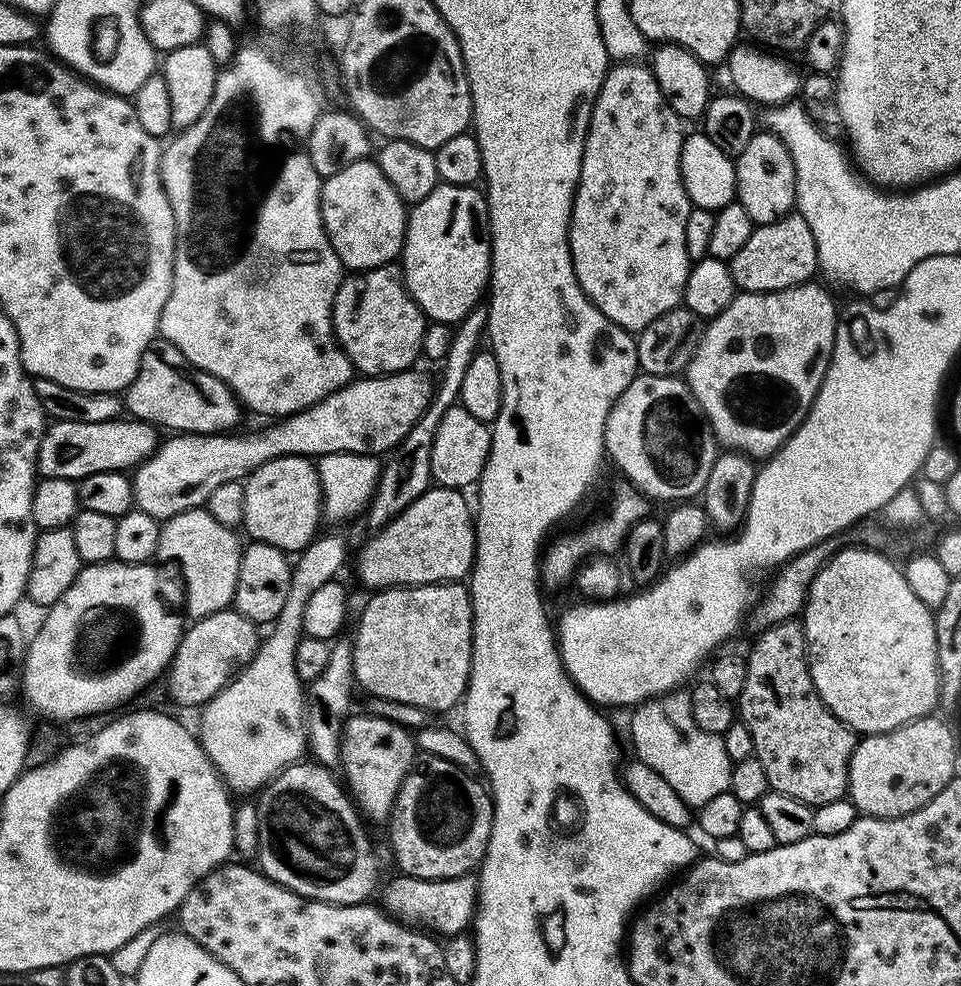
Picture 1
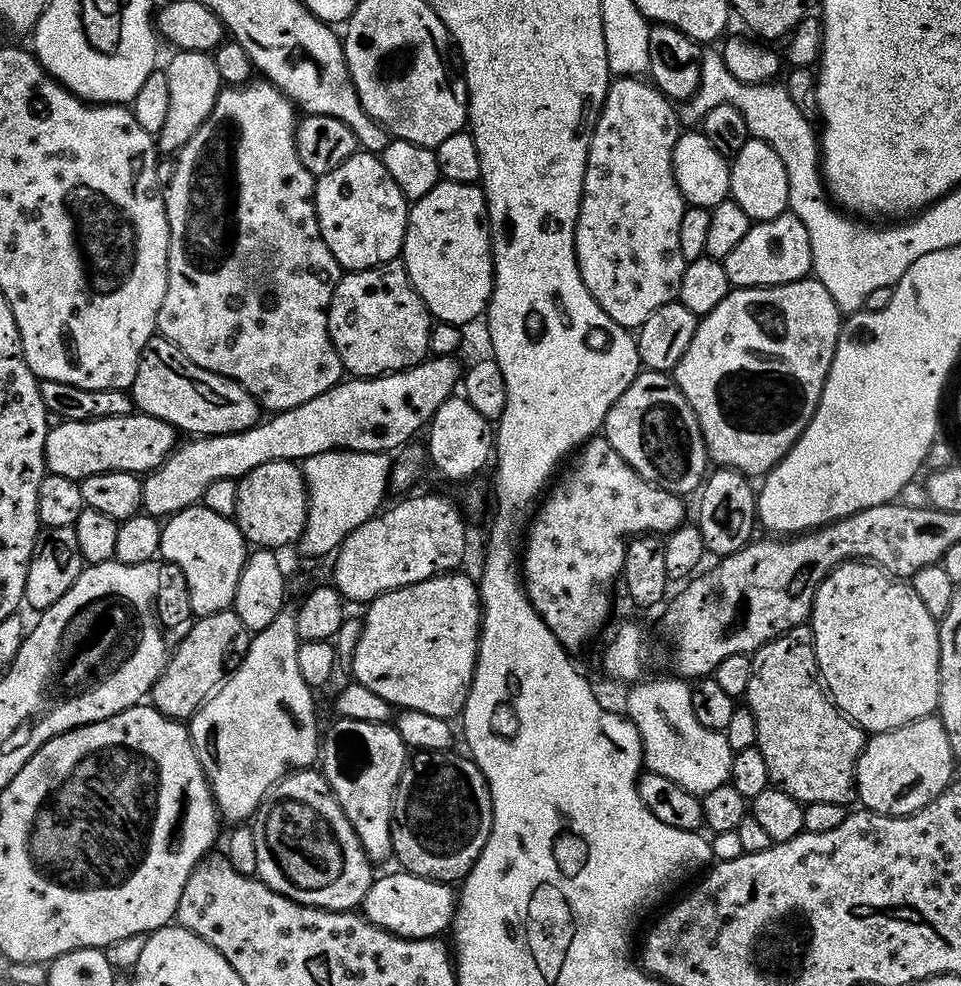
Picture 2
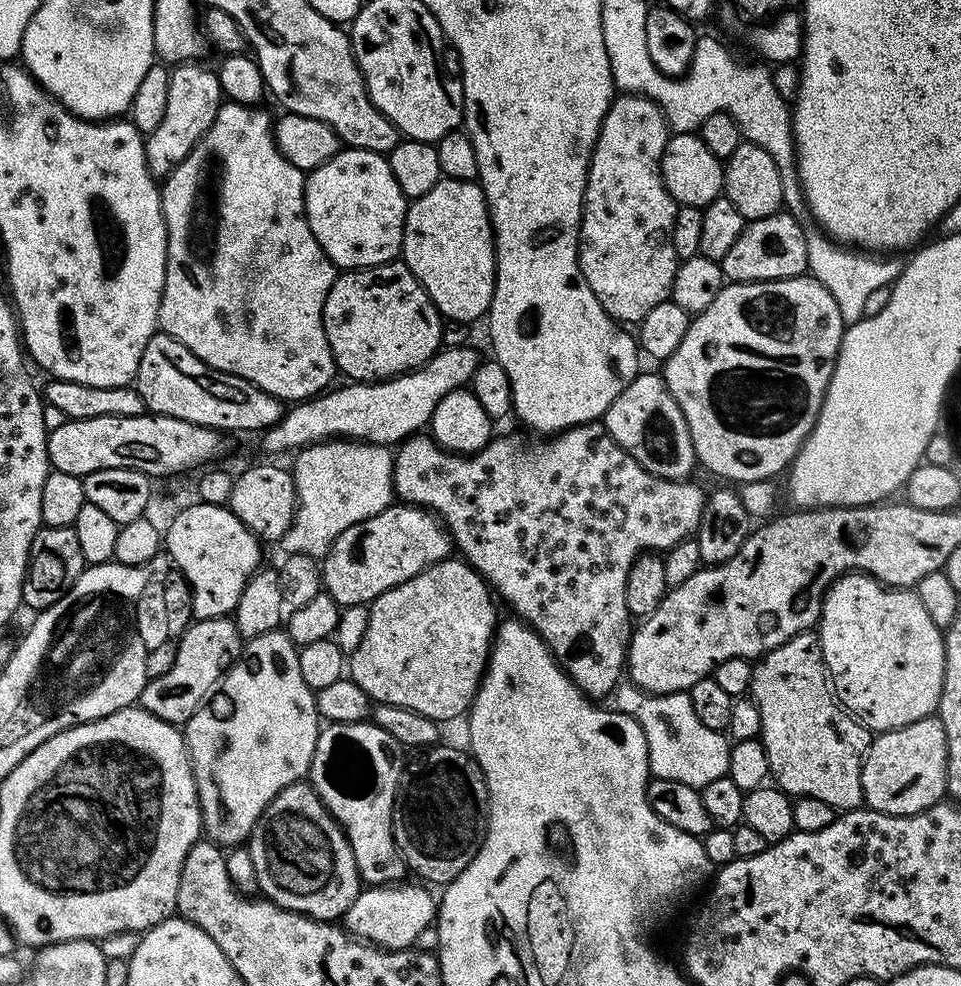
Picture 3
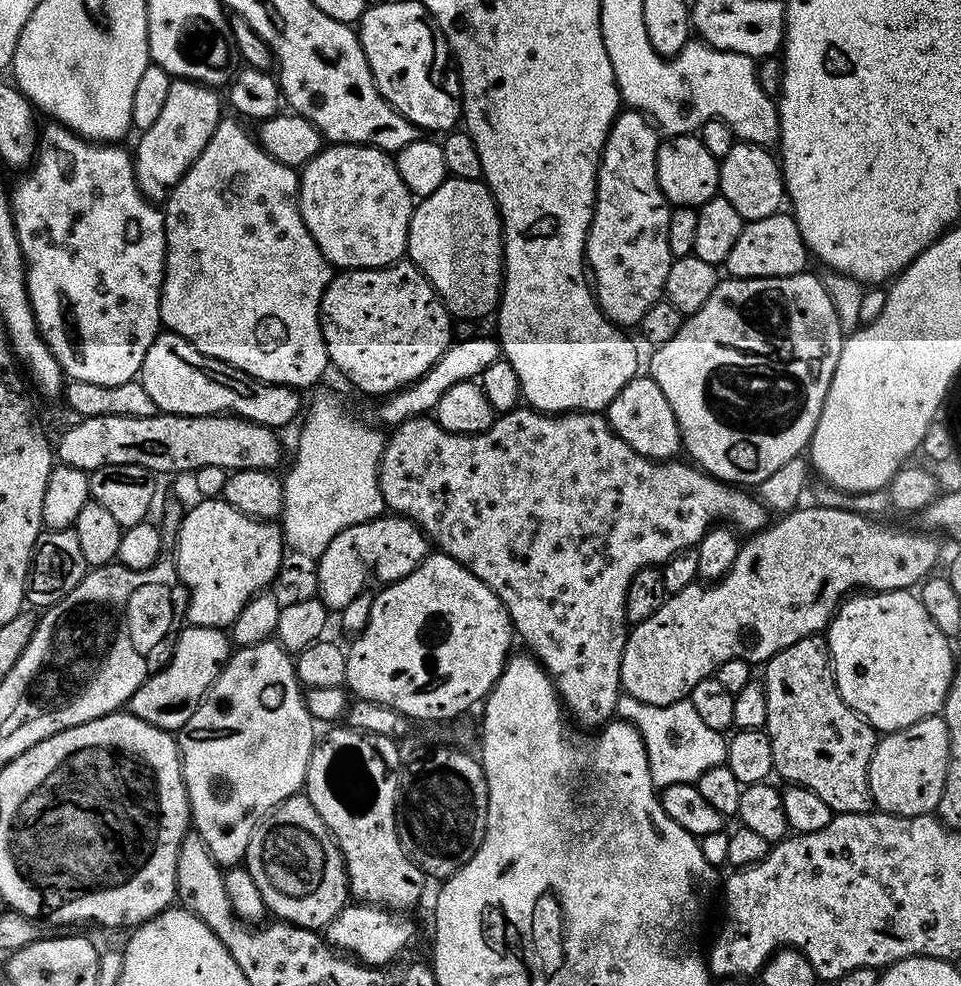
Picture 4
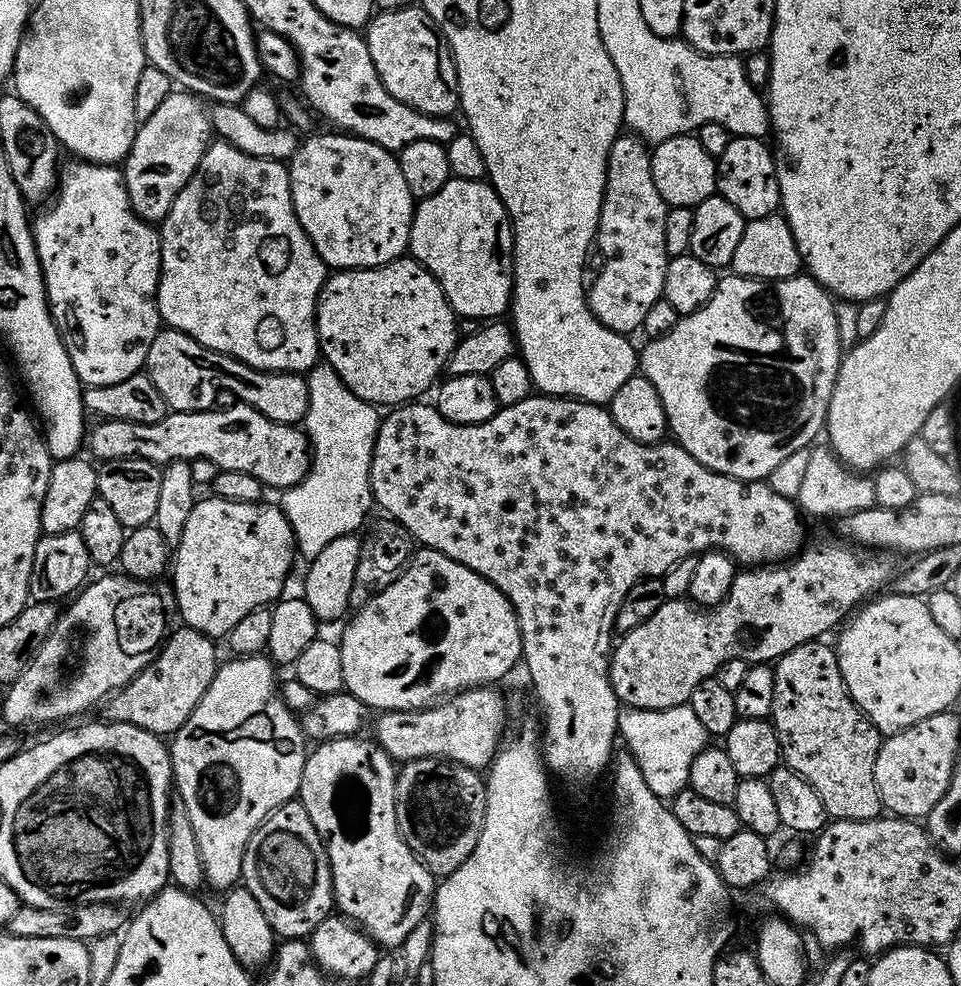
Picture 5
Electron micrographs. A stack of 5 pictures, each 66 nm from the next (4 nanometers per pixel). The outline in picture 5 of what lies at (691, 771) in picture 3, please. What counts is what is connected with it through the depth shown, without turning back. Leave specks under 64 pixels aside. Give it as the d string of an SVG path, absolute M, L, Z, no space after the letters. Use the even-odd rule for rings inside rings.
M679 704L666 710L642 710L625 707L620 714L619 739L625 744L627 755L634 758L646 786L661 798L671 798L688 787L690 762L709 743L708 732L698 722L690 705Z

